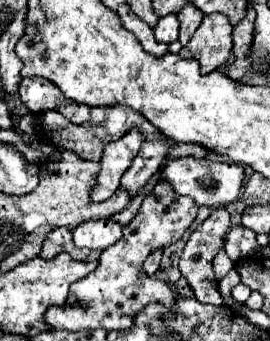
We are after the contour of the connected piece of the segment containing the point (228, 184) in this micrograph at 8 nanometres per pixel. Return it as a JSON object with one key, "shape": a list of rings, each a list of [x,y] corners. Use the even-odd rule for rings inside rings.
{"shape":[[[193,156],[171,158],[159,172],[161,172],[161,178],[167,180],[177,194],[191,196],[197,202],[197,206],[209,206],[209,208],[217,208],[221,204],[237,200],[243,186],[243,168],[239,164],[197,160]]]}

